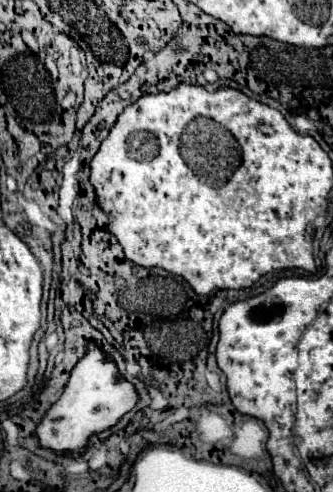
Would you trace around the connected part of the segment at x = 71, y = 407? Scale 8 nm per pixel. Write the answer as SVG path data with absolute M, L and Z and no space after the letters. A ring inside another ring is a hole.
M89 344L87 354L77 362L61 398L47 410L45 418L37 426L39 444L57 452L71 452L73 456L85 450L87 438L93 432L101 432L119 422L119 418L137 404L137 392L133 384L119 378L119 370L95 344Z

